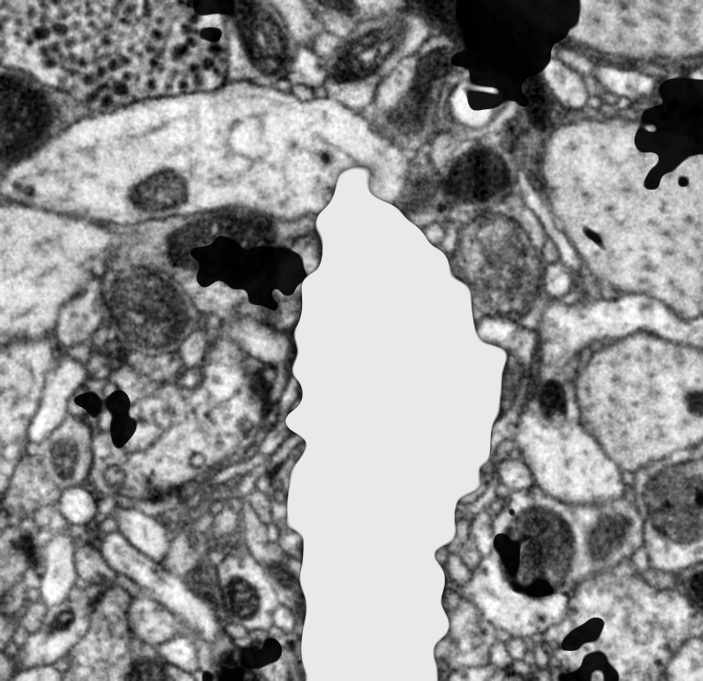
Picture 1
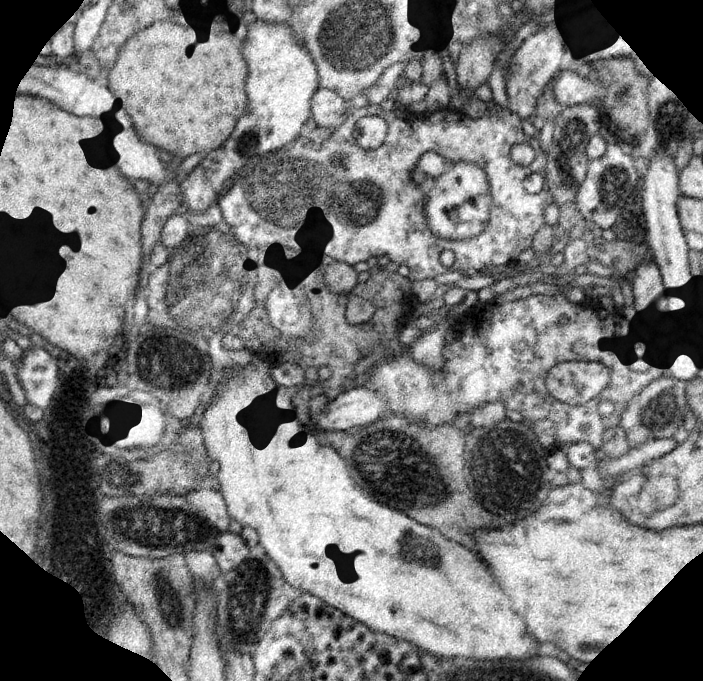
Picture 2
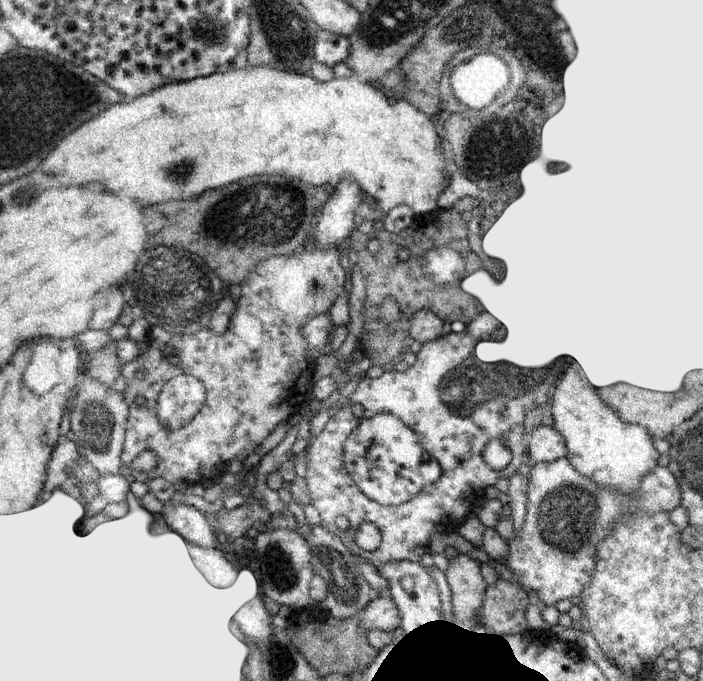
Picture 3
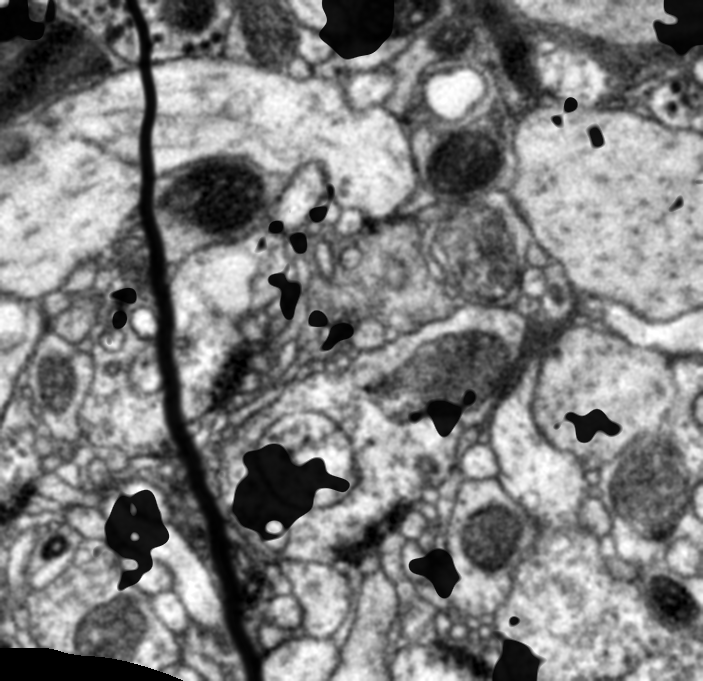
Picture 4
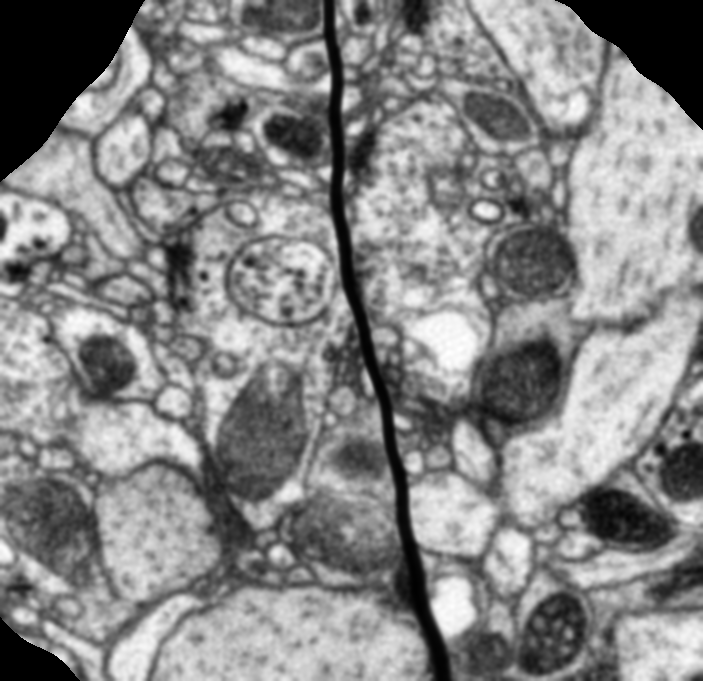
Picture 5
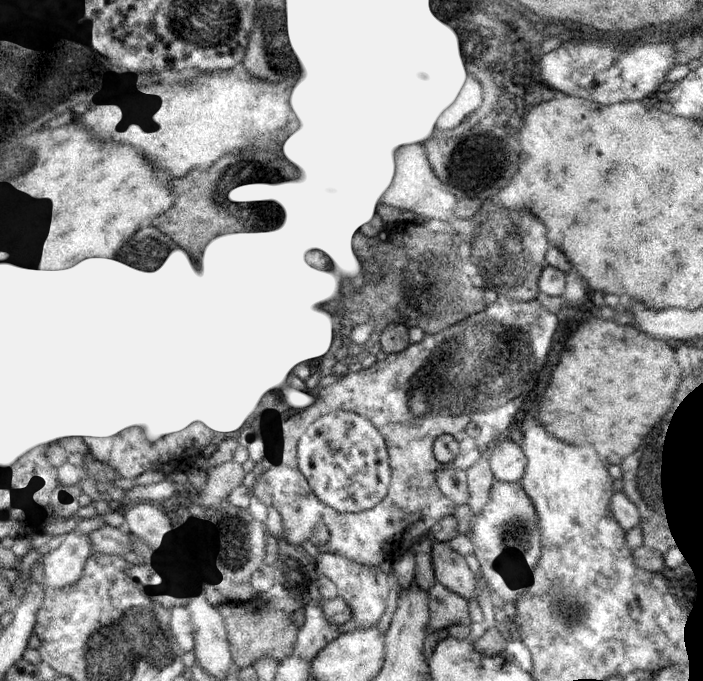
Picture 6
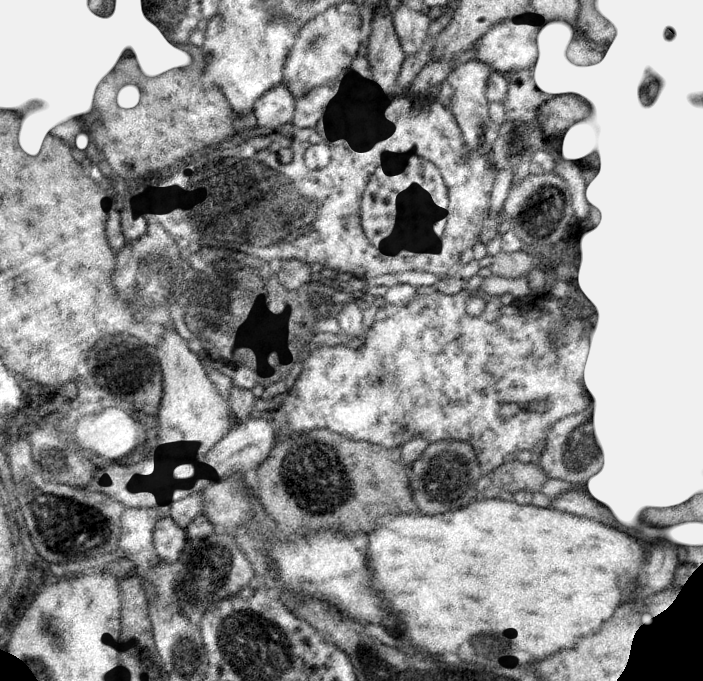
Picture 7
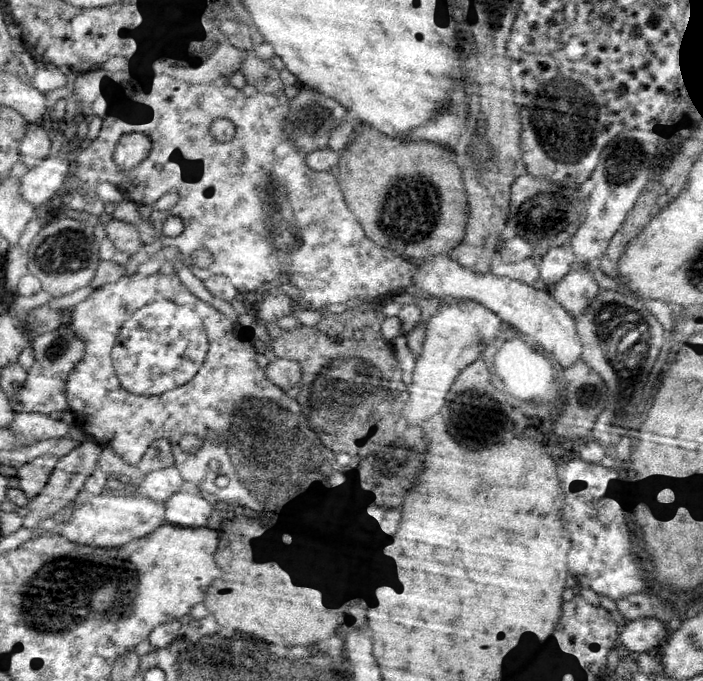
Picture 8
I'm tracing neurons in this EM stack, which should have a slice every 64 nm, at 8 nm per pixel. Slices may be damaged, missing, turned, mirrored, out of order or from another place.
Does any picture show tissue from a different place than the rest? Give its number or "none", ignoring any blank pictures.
none

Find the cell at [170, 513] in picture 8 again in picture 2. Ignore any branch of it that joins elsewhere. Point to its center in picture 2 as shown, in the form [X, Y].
[327, 106]

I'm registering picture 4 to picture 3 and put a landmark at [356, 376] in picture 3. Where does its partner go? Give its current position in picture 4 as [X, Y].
[284, 374]

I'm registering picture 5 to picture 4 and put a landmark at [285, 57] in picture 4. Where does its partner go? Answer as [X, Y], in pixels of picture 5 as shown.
[593, 514]

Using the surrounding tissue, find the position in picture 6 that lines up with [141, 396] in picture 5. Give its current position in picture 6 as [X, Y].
[520, 489]

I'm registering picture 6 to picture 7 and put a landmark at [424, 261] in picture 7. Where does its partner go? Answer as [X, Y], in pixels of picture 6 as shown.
[299, 429]

